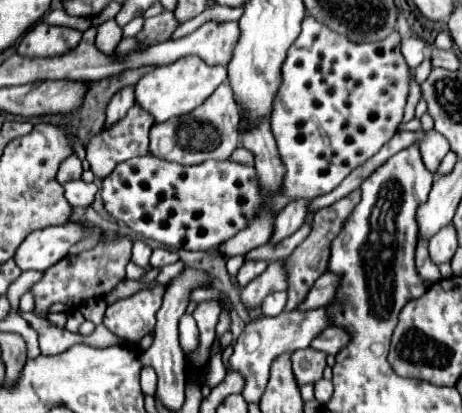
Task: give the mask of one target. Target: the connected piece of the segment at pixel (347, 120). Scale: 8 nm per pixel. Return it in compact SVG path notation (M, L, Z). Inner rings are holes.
M306 16L302 22L302 32L290 46L284 60L282 86L270 116L270 128L286 164L284 190L272 200L272 208L280 212L296 198L316 198L332 192L354 168L376 154L378 148L382 148L384 142L396 134L396 126L402 122L408 98L408 80L410 68L400 54L398 32L380 42L354 44L346 36L336 34L324 24L316 22L312 16Z

